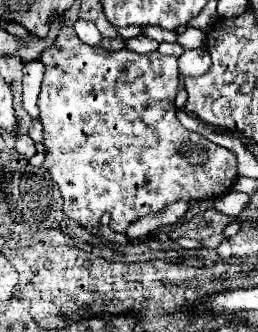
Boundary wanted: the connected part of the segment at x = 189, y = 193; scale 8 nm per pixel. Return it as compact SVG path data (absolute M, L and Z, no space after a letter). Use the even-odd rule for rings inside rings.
M61 28L59 36L57 36L57 44L53 48L49 48L45 52L45 78L43 78L43 86L41 86L41 94L39 94L39 108L41 108L41 124L43 124L43 136L47 140L47 156L45 156L45 164L43 168L51 172L53 180L59 184L61 196L65 200L63 204L63 212L67 214L69 220L81 224L87 232L95 234L101 226L101 216L105 212L111 214L111 222L109 228L125 234L127 226L135 220L139 220L141 216L147 214L159 214L163 212L169 204L173 202L193 202L193 200L207 200L207 198L217 198L221 194L225 194L227 190L231 190L231 186L235 184L237 178L237 168L235 168L235 154L223 146L213 144L211 140L207 140L205 136L191 132L187 128L183 128L179 124L179 120L175 118L175 108L173 108L173 100L175 100L175 92L179 86L179 74L177 74L177 58L175 56L163 56L161 52L151 52L151 54L137 54L131 52L127 48L117 50L117 52L107 52L105 48L93 48L87 46L83 42L79 42L77 34L73 28Z

